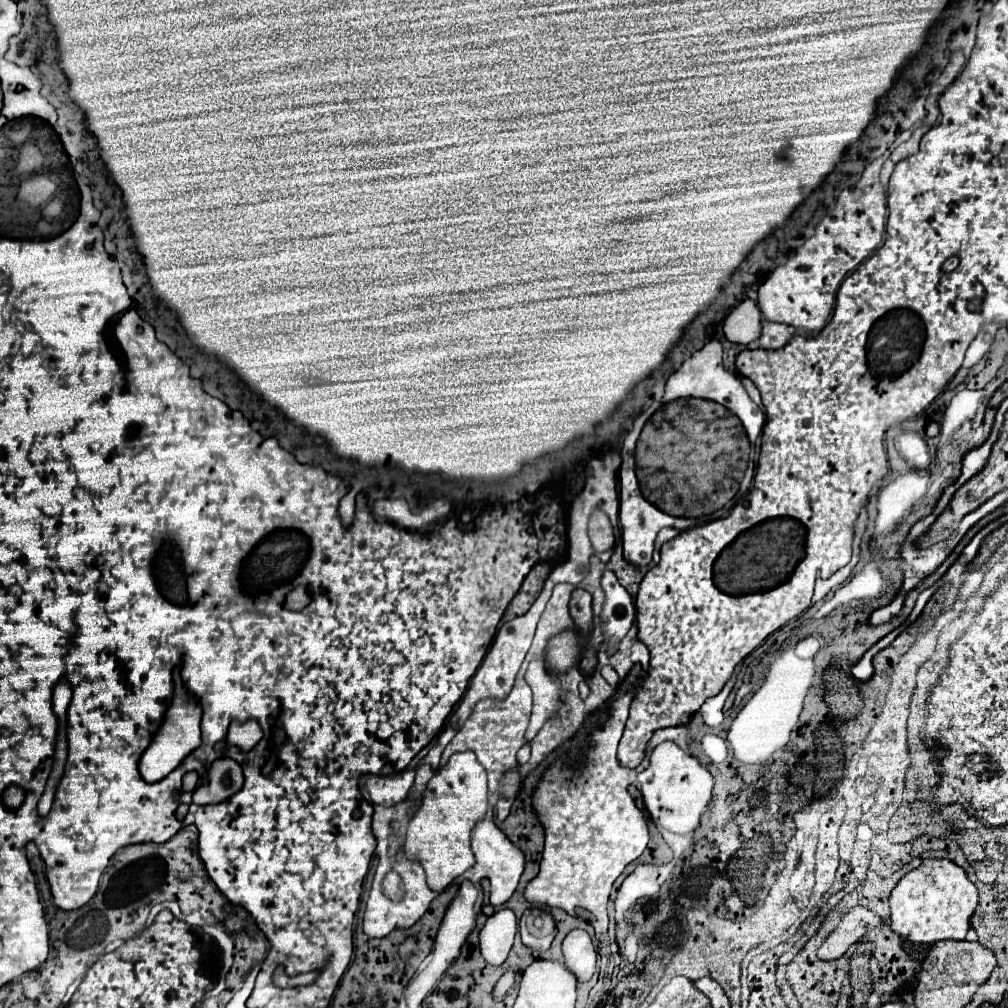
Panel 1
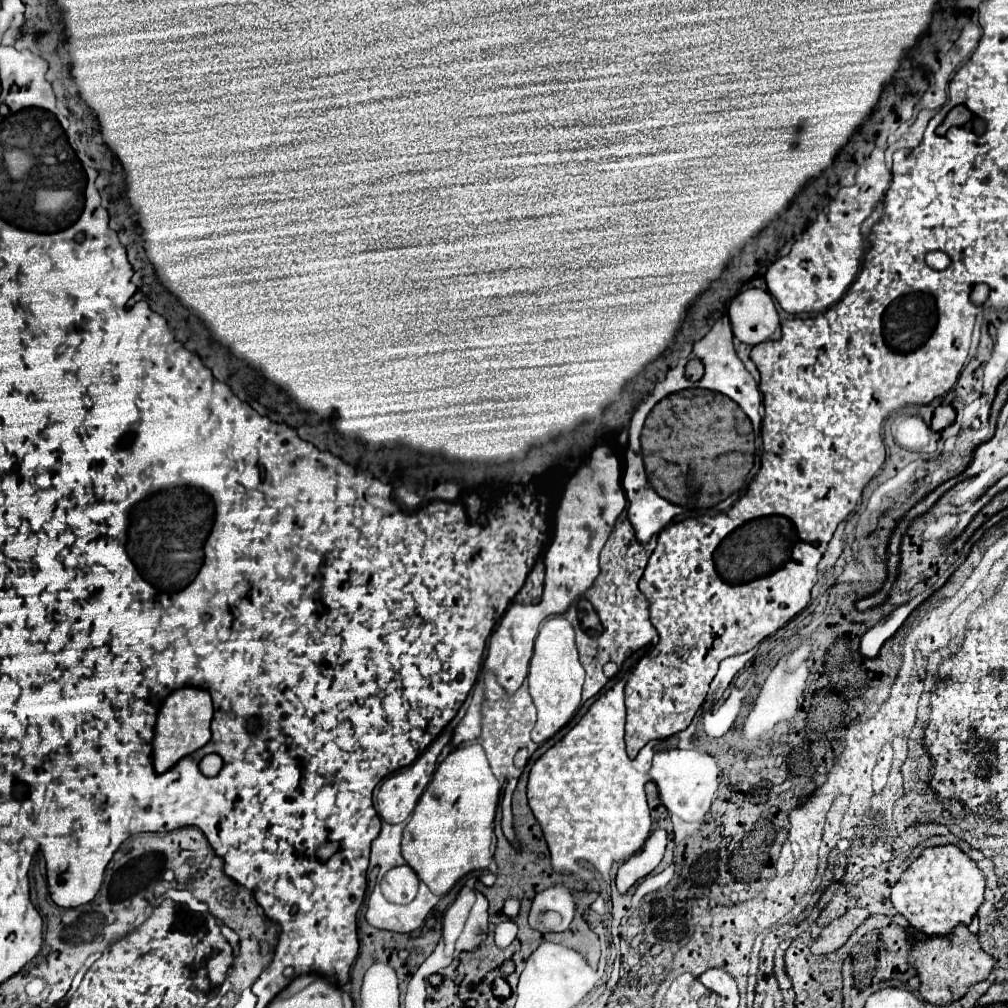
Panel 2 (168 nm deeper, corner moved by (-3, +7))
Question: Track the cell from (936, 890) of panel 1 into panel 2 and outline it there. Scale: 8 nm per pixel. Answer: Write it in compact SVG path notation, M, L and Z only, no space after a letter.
M944 845L944 847L928 847L922 851L922 855L902 873L898 883L892 887L890 895L896 911L908 919L908 923L926 933L926 935L946 935L956 925L964 923L970 925L972 917L976 915L980 903L984 901L984 875L976 867L976 863L966 857L956 845Z

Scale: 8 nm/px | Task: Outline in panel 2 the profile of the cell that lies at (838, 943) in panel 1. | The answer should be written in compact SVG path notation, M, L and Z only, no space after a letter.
M848 909L842 917L834 919L828 927L824 927L820 937L814 941L812 951L816 955L828 955L838 951L868 917L870 913L866 909Z

